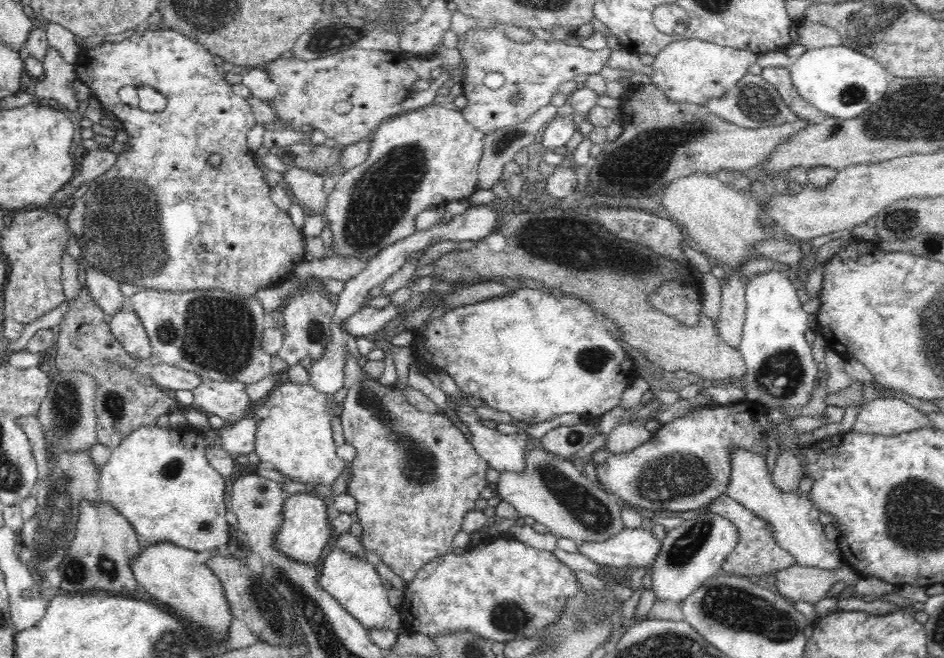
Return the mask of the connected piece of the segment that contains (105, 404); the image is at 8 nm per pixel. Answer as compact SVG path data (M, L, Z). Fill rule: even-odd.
M82 286L80 296L68 301L69 310L62 318L60 331L55 337L56 357L53 370L70 372L79 370L95 378L98 388L95 390L95 413L97 416L98 443L116 448L138 426L154 426L158 416L166 416L172 411L180 410L176 398L171 398L158 385L142 385L140 374L130 366L136 361L118 344L118 340L109 327L108 316L98 308L90 295L90 290ZM115 362L117 366L112 365Z

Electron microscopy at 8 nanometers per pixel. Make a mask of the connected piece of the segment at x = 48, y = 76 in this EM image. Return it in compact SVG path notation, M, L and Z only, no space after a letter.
M50 46L42 64L44 74L42 79L38 79L33 98L38 98L44 104L52 98L59 102L60 107L76 111L79 103L73 88L73 83L77 80L75 66L62 59L62 55Z

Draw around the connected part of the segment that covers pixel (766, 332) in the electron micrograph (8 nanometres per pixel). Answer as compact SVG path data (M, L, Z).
M769 271L749 277L750 282L745 286L743 337L738 348L747 371L738 384L746 391L746 401L759 402L766 409L802 408L810 402L821 375L821 365L814 361L812 347L804 335L809 329L809 314L802 309L788 271Z

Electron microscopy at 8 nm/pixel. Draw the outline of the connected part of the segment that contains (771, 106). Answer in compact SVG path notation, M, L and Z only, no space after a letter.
M749 73L744 76L733 88L730 88L724 96L712 98L708 102L709 111L721 116L733 125L744 128L759 129L760 127L780 126L781 124L796 120L797 116L784 102L780 93L768 84L762 76L754 76Z

